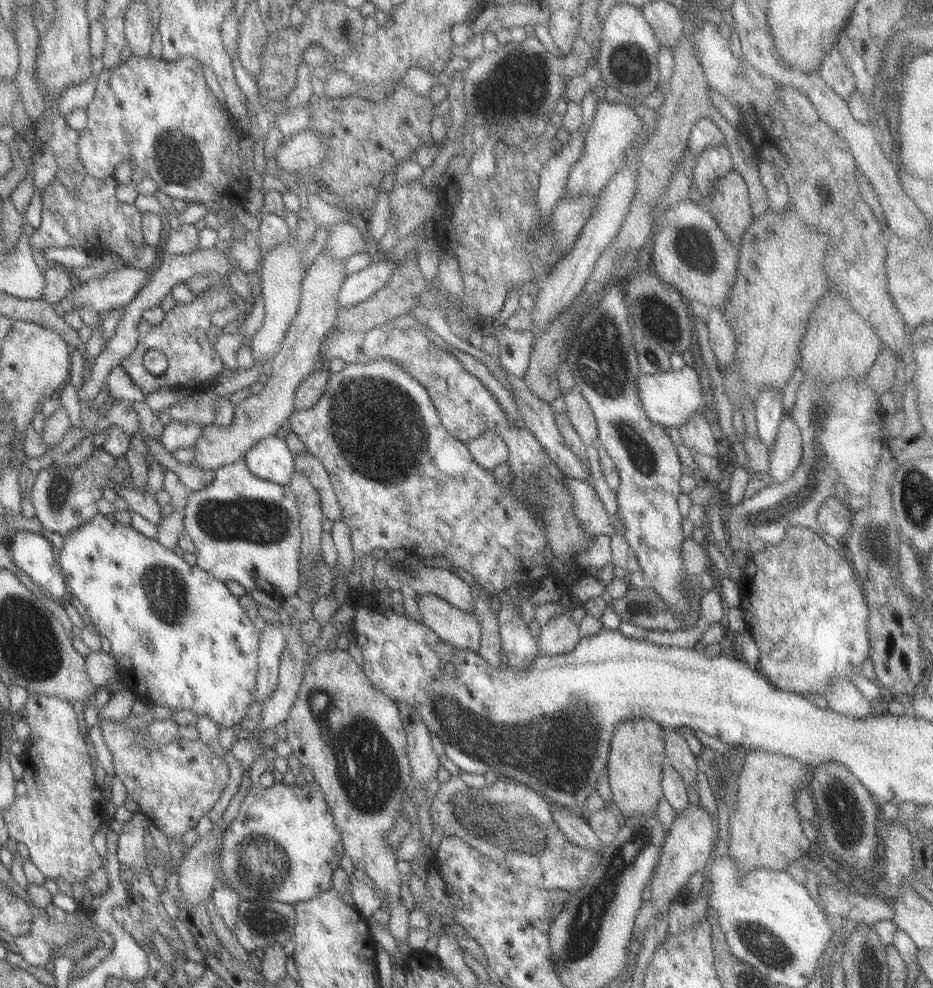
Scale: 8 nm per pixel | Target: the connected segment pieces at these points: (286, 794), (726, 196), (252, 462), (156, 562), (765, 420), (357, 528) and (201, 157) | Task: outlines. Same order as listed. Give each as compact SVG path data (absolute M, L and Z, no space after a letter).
M314 782L302 785L274 783L271 787L255 786L252 784L248 787L247 794L240 804L238 815L232 820L230 826L226 828L226 830L223 830L221 837L223 849L217 852L219 854L218 862L221 863L221 870L223 868L225 872L222 885L230 886L230 890L234 890L234 892L240 892L240 890L254 890L254 898L258 898L258 894L262 894L262 898L268 898L270 901L278 900L280 903L292 906L296 905L298 902L308 901L322 892L328 893L328 891L333 888L332 876L334 870L341 866L340 859L344 854L342 836L340 836L340 832L338 832L338 828L336 828L336 824L334 824L334 818L332 818L332 814L330 814L328 808L329 806L324 793Z
M734 170L716 180L702 205L735 245L739 244L742 234L755 219L747 184Z
M272 435L251 446L242 460L256 478L287 486L294 475L294 457L285 439Z
M95 514L88 522L81 524L76 530L70 531L64 537L63 548L57 551L57 561L66 579L67 592L76 596L84 606L95 631L102 637L108 638L111 644L111 655L120 666L120 675L128 682L138 684L140 692L149 697L148 703L166 706L171 710L190 710L196 716L211 718L220 727L232 727L246 717L246 712L256 704L256 675L258 670L258 651L260 630L258 623L253 622L240 606L239 597L234 596L225 582L214 578L205 570L191 566L172 550L164 548L156 539L146 538L134 530L131 525L124 525L118 521L110 522L106 515Z
M765 388L765 390L761 390L760 397L755 402L757 436L769 450L773 448L778 427L782 421L782 415L784 415L782 397L782 391Z
M374 360L370 364L345 364L340 372L329 374L328 386L324 390L324 394L318 400L318 403L307 410L298 410L292 412L288 418L291 430L298 438L304 442L308 448L309 454L316 457L323 465L333 488L333 492L337 496L337 501L342 507L344 522L350 527L352 548L354 553L353 568L349 571L347 582L352 592L363 592L364 588L361 584L361 562L363 556L370 555L372 550L376 548L384 548L386 551L395 550L396 548L404 548L407 553L413 553L420 559L428 556L436 556L436 558L446 558L452 566L464 568L468 574L472 574L476 583L485 588L491 596L498 596L501 592L509 589L510 586L517 584L524 594L533 592L536 586L550 574L550 564L552 553L546 540L543 522L537 518L535 510L532 510L527 504L524 504L514 496L512 487L507 483L508 479L503 483L496 482L493 472L488 472L478 466L472 460L470 451L465 443L456 440L440 423L436 408L430 400L430 396L426 388L423 388L410 374L406 374L398 364L394 364L392 360Z
M130 56L126 63L119 63L115 68L105 68L96 77L97 85L95 86L95 93L92 97L92 102L88 104L86 109L88 118L87 124L84 129L79 132L78 141L78 159L84 165L85 171L96 180L109 180L113 177L114 168L123 161L130 162L130 166L133 170L138 171L144 178L154 180L158 185L158 190L164 192L172 199L184 200L187 203L196 202L202 203L206 206L207 210L223 210L228 218L226 225L230 225L233 228L233 236L235 239L232 249L225 255L245 273L253 272L259 266L264 253L257 247L257 235L256 233L249 231L246 227L236 223L233 219L234 210L236 208L243 207L246 203L246 193L250 189L249 179L245 170L243 169L243 152L240 151L240 144L246 134L241 134L237 131L237 128L231 121L231 116L227 111L227 107L222 105L216 99L216 96L211 92L210 88L206 84L203 67L198 61L193 60L191 57L186 57L183 61L166 62L164 59L156 59L154 57L140 58L139 56Z

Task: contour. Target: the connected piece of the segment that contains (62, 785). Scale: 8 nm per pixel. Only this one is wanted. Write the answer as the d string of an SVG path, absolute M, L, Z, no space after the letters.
M35 692L23 704L23 720L30 727L30 744L22 755L18 756L24 766L22 782L26 785L25 795L16 795L14 802L1 812L9 839L24 844L29 852L29 860L38 871L55 883L62 878L70 885L84 884L93 872L102 868L103 861L92 845L93 836L105 821L106 803L102 785L94 779L91 745L85 740L79 728L79 717L76 715L73 703L61 697L49 697Z

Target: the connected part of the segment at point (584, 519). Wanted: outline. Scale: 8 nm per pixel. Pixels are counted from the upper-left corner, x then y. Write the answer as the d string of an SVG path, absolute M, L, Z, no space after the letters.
M564 476L562 482L564 490L573 498L574 514L585 533L592 538L599 534L611 537L615 533L615 524L597 492L584 481Z

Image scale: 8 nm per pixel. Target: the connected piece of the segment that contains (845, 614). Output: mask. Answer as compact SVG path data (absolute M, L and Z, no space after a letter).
M788 527L782 542L765 547L759 555L750 554L742 568L741 580L737 583L741 602L739 607L744 615L746 630L760 651L757 664L759 673L778 690L806 698L810 698L809 694L824 695L835 678L849 678L857 672L862 675L862 664L869 658L870 650L867 632L869 606L863 588L857 583L847 561L844 546L836 549L814 531Z

